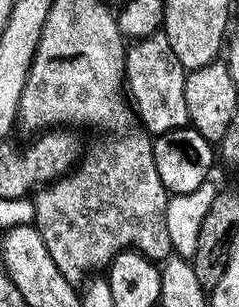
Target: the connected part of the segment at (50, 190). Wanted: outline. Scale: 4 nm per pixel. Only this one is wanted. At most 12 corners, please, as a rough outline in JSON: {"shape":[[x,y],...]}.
{"shape":[[34,82],[19,127],[110,134],[34,198],[74,285],[127,250],[173,255],[171,195],[125,96]]}

